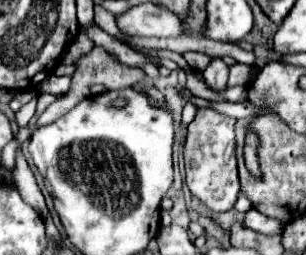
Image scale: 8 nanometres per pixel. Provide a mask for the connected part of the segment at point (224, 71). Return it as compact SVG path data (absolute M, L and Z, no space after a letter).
M212 56L210 64L206 66L206 70L202 72L206 84L214 90L224 90L226 88L226 78L228 78L228 66L224 64L222 58Z

